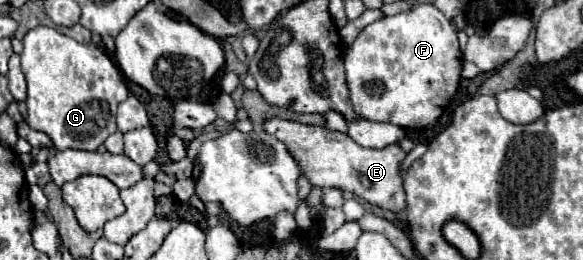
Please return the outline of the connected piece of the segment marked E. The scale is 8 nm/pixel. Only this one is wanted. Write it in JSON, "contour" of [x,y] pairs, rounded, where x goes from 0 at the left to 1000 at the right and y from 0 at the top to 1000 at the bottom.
{"contour":[[[491,458],[456,465],[453,504],[467,512],[494,558],[497,588],[515,619],[515,642],[535,712],[545,712],[552,727],[576,719],[587,735],[600,735],[611,758],[621,758],[631,781],[676,819],[686,819],[696,796],[686,658],[696,588],[686,573],[686,558],[666,558],[659,573],[628,573],[607,550],[590,512],[566,504],[559,488],[518,481]]]}

